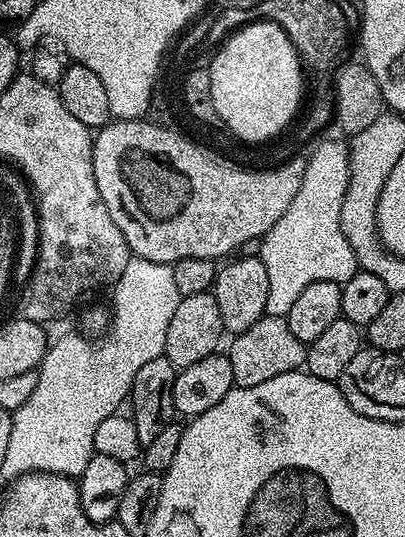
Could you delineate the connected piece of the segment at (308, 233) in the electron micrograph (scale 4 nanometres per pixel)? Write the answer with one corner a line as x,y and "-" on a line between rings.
320,142
307,155
306,172
302,172
302,185
298,188
294,200
282,212
278,224
265,232
260,244
258,257
266,264
266,276
270,276
270,296
266,296
265,315
269,318
282,318
288,315
294,300
302,293
306,284
315,282
338,282
343,284
357,272
356,251
350,248
346,236
342,236
340,217
342,200
348,187
348,146
340,142

